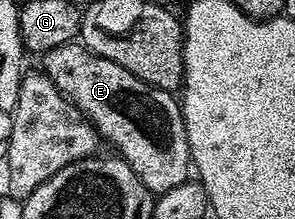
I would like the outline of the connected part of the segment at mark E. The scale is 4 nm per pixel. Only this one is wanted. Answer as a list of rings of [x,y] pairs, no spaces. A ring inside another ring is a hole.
[[[79,41],[67,42],[58,48],[48,50],[42,56],[43,73],[60,89],[61,94],[96,127],[97,134],[105,143],[113,146],[115,153],[130,164],[133,172],[140,177],[142,184],[153,196],[159,196],[189,181],[193,169],[192,153],[186,140],[186,124],[184,114],[180,111],[177,95],[171,90],[154,88],[138,76],[126,72],[122,64],[114,64],[114,60],[106,60]]]

